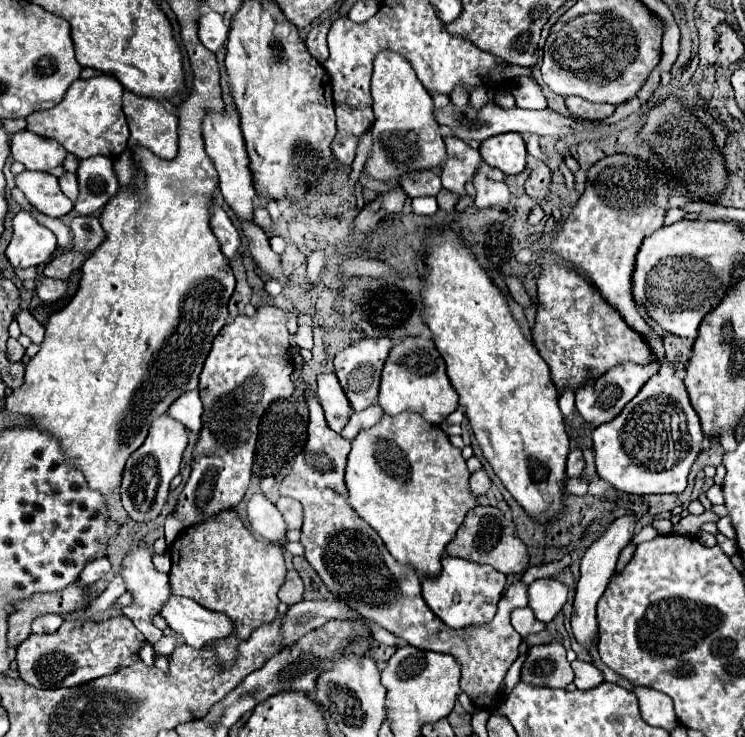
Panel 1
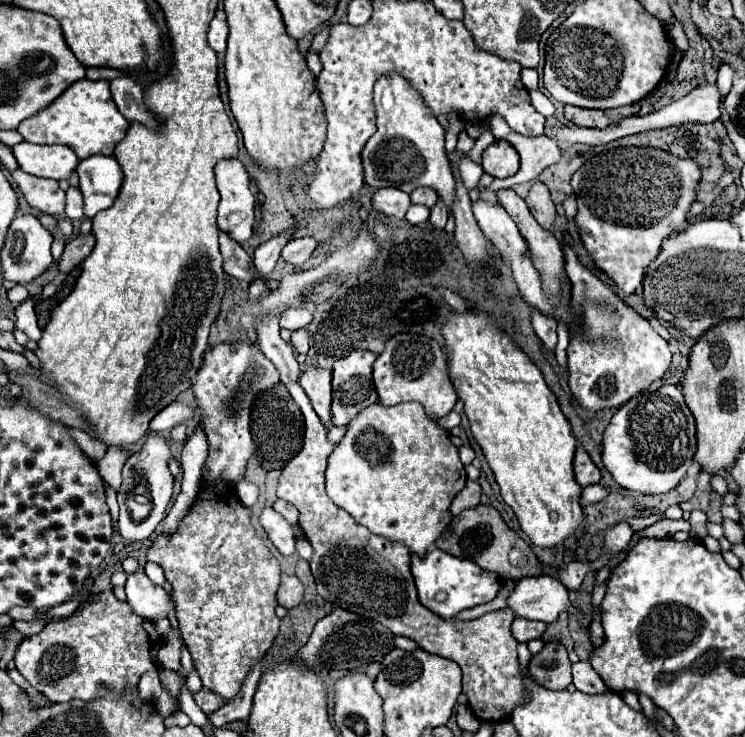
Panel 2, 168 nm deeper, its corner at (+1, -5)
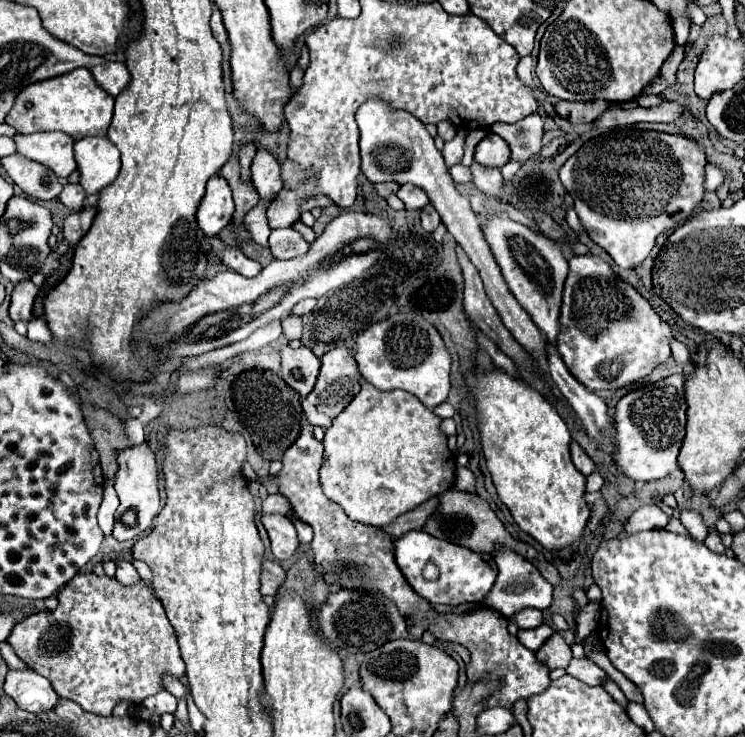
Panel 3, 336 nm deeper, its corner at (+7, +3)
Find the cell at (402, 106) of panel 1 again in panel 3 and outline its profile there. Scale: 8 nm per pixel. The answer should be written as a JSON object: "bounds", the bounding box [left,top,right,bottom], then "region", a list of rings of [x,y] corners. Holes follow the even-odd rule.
{"bounds":[356,97,546,353],"region":[[[370,97],[366,103],[360,105],[356,111],[356,123],[360,127],[360,155],[362,155],[362,173],[372,183],[386,183],[394,181],[398,185],[412,183],[426,191],[428,199],[432,201],[434,209],[440,213],[442,223],[452,233],[452,237],[458,241],[458,245],[468,253],[470,261],[478,267],[480,277],[484,281],[484,289],[496,307],[502,323],[510,329],[514,339],[528,351],[546,353],[546,339],[530,319],[530,315],[518,305],[514,295],[510,293],[498,263],[494,261],[494,255],[482,235],[480,223],[470,207],[470,201],[462,197],[456,191],[456,185],[446,169],[442,153],[436,149],[432,135],[426,131],[426,125],[410,115],[404,109],[394,109],[392,105],[384,103],[380,97]]]}

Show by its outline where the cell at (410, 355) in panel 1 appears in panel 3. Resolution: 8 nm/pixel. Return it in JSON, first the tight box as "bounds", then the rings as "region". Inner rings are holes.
{"bounds":[354,313,450,409],"region":[[[400,313],[366,329],[356,339],[354,357],[362,377],[380,391],[404,389],[408,393],[414,393],[428,409],[434,409],[436,405],[444,403],[450,393],[450,355],[446,351],[446,345],[440,333],[428,321],[424,321],[424,317],[420,317],[418,313]]]}

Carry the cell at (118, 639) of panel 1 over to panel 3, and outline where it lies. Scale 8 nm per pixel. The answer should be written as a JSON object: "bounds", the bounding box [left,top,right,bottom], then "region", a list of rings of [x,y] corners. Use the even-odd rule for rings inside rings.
{"bounds":[8,573,184,715],"region":[[[94,573],[76,575],[58,593],[58,607],[54,611],[34,613],[16,623],[8,643],[30,669],[52,683],[60,697],[70,699],[82,709],[98,715],[110,715],[118,701],[140,703],[142,699],[156,695],[162,689],[164,673],[174,677],[184,675],[184,661],[178,651],[174,629],[164,613],[162,603],[150,593],[150,589],[144,583],[124,587],[116,579],[98,577]]]}

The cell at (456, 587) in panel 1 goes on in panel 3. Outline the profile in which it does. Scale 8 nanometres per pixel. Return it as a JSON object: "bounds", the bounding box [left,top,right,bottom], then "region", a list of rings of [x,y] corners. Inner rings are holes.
{"bounds":[394,531,498,605],"region":[[[410,531],[404,537],[396,539],[394,555],[410,587],[432,605],[436,603],[446,603],[446,605],[482,603],[484,597],[490,593],[496,581],[496,573],[498,573],[492,557],[486,557],[484,561],[480,553],[474,553],[468,547],[448,543],[444,539],[436,539],[424,531]]]}

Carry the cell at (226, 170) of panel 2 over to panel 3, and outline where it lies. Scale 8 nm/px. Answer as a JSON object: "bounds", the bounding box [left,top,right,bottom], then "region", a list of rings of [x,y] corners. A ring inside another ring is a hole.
{"bounds":[196,173,236,237],"region":[[[216,173],[212,179],[208,179],[206,195],[198,207],[196,221],[198,221],[200,229],[208,237],[212,237],[212,235],[220,233],[232,221],[234,211],[236,209],[234,209],[232,189],[230,189],[228,181],[220,173]]]}

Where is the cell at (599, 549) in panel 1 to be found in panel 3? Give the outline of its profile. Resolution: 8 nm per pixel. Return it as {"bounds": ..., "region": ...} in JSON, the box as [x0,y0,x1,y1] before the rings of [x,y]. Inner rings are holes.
{"bounds":[624,505,668,533],"region":[[[642,505],[636,509],[624,525],[626,533],[638,533],[646,529],[664,529],[668,523],[668,515],[664,515],[656,505]]]}

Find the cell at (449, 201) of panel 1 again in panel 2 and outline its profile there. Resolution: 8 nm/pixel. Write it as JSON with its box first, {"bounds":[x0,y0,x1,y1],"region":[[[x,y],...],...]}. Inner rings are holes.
{"bounds":[430,201,448,229],"region":[[[438,201],[438,203],[430,209],[430,223],[432,223],[436,229],[444,229],[446,221],[448,221],[446,205],[442,205],[442,201]]]}

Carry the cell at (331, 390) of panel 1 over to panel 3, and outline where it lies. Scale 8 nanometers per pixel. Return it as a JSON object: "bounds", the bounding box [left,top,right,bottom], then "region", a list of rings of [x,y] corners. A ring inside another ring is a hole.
{"bounds":[282,347,320,397],"region":[[[282,347],[282,379],[300,393],[300,397],[306,397],[312,393],[320,369],[320,359],[306,347],[292,349]]]}

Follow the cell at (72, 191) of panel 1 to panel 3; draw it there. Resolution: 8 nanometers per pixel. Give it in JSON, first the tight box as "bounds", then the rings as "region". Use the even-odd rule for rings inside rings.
{"bounds":[58,183,86,211],"region":[[[68,183],[68,185],[64,185],[64,189],[62,189],[62,193],[58,195],[58,199],[60,199],[60,203],[64,203],[68,209],[80,211],[80,209],[82,209],[82,203],[84,203],[84,199],[86,199],[86,193],[84,193],[84,189],[82,189],[80,185]]]}

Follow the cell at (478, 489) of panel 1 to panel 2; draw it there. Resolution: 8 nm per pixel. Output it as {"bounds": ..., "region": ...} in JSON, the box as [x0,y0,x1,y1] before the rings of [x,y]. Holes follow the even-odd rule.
{"bounds":[450,481,480,517],"region":[[[466,481],[466,487],[452,499],[450,513],[456,517],[464,509],[470,509],[480,503],[480,485],[476,481]]]}

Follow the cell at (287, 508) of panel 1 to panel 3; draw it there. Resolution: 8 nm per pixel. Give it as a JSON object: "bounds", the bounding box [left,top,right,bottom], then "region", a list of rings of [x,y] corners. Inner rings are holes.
{"bounds":[262,495,292,515],"region":[[[268,495],[262,501],[262,513],[280,513],[280,515],[290,515],[292,507],[290,501],[284,495]]]}

